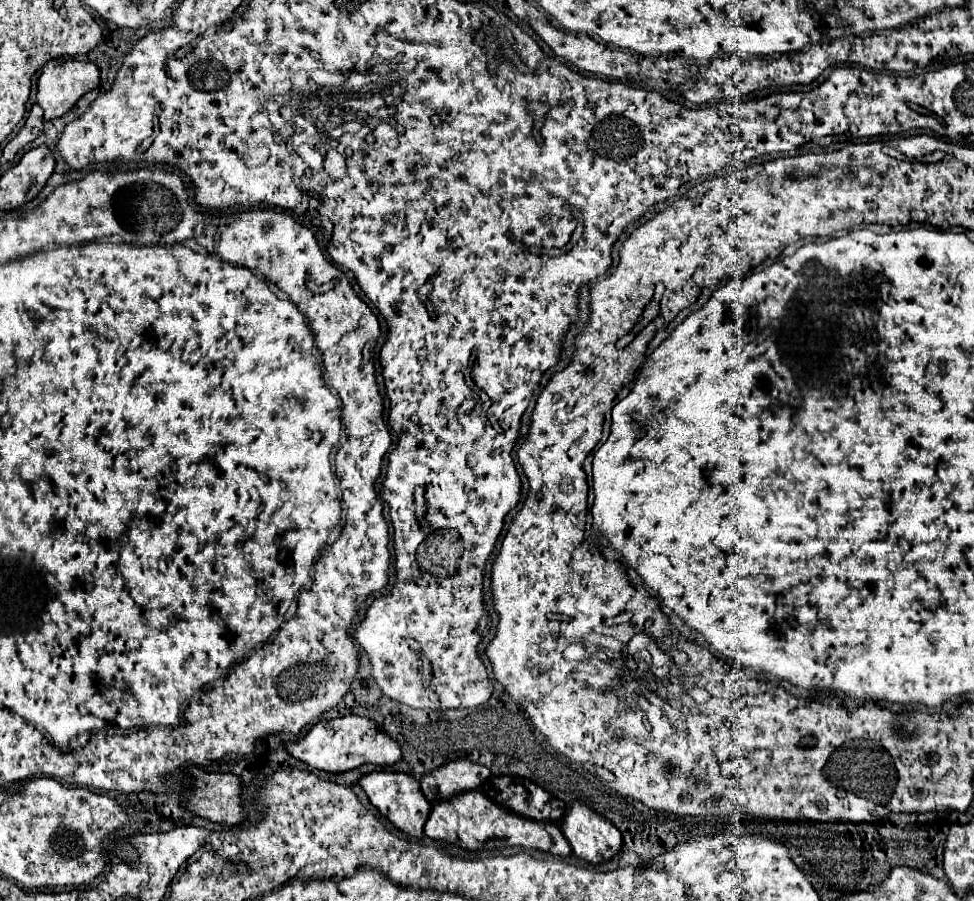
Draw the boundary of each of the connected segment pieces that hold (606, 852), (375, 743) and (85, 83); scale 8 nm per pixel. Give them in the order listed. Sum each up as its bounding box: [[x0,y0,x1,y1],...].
[[561,802,621,864],[287,716,401,772],[37,60,99,120]]

